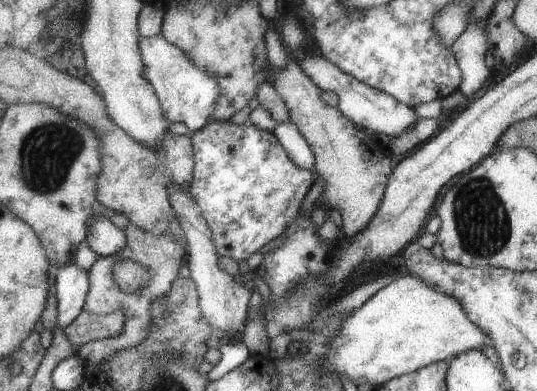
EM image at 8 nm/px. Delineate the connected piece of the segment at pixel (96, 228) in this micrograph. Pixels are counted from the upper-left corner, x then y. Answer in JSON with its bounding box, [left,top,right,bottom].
[87,216,126,257]

